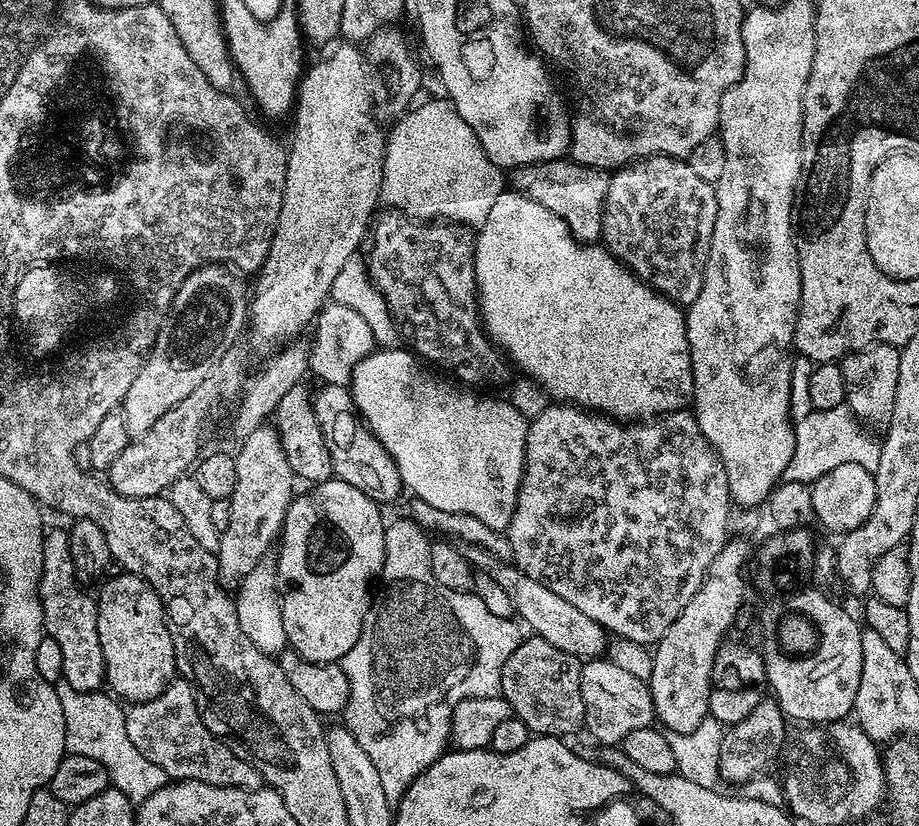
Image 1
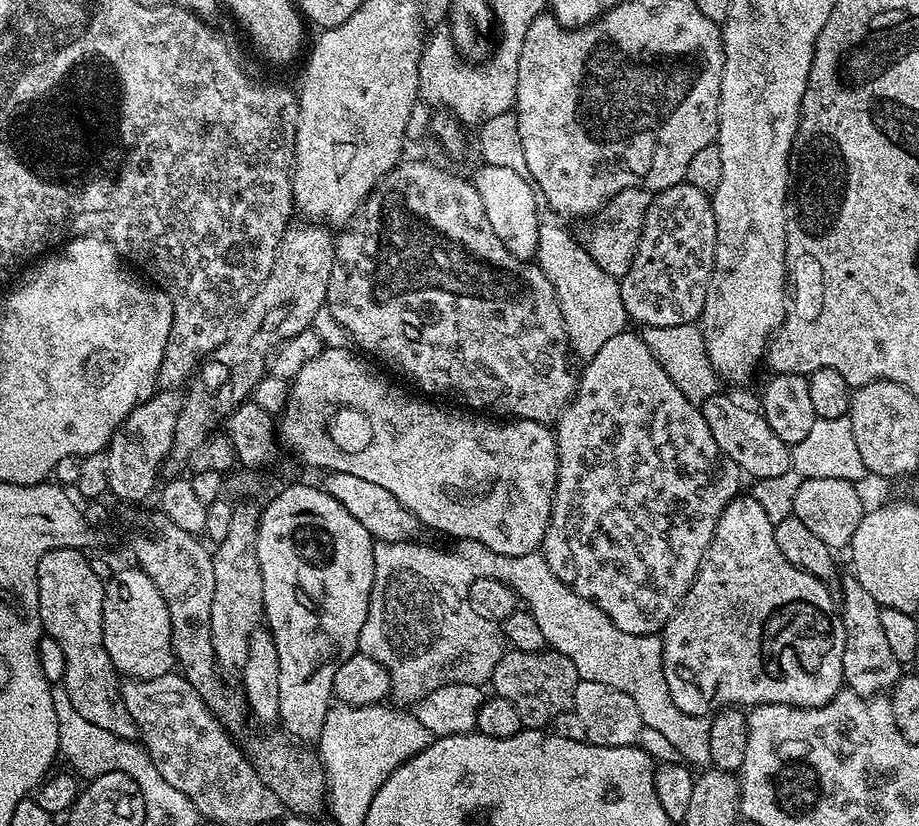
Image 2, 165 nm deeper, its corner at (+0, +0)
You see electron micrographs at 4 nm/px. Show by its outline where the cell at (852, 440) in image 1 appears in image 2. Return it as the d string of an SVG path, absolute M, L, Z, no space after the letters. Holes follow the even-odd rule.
M848 416L834 418L833 420L816 419L810 434L802 438L802 442L791 445L792 467L781 477L766 478L757 480L750 488L750 494L766 510L766 518L770 518L772 524L782 522L782 518L792 515L792 503L794 494L802 481L810 478L842 478L860 482L860 479L867 477L869 472L863 465L861 455L858 454L857 443L854 442L854 435L851 429L851 422Z

